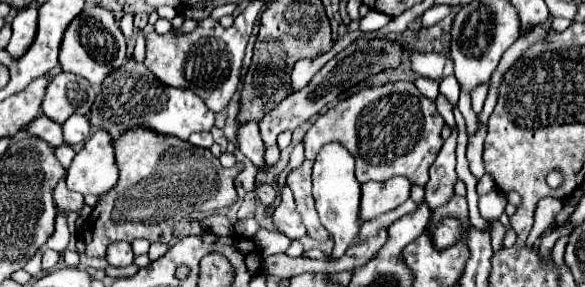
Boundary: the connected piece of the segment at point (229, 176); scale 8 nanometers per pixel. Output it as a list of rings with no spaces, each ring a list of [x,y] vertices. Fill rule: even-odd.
[[[145,126],[127,130],[115,142],[115,158],[121,172],[119,182],[109,194],[99,198],[81,232],[87,256],[103,258],[107,246],[119,240],[133,242],[147,238],[149,242],[169,244],[175,222],[189,212],[203,210],[213,196],[219,196],[217,208],[237,202],[233,182],[243,164],[223,168],[209,150],[177,140],[175,136],[157,134]],[[151,196],[155,196],[155,202],[151,202]]]

